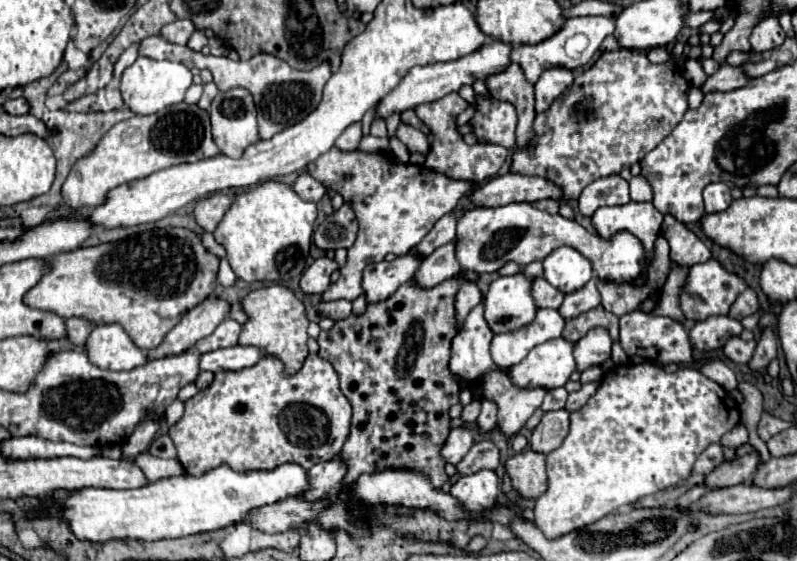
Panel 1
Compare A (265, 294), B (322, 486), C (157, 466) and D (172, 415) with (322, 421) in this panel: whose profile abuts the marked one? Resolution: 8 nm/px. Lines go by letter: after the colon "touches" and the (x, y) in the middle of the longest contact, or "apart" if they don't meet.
A: touches (283, 364)
B: touches (323, 461)
C: touches (181, 465)
D: touches (180, 418)

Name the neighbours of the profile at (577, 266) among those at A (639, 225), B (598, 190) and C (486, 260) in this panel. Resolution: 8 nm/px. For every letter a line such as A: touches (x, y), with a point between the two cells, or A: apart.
A: apart
B: apart
C: touches (575, 250)

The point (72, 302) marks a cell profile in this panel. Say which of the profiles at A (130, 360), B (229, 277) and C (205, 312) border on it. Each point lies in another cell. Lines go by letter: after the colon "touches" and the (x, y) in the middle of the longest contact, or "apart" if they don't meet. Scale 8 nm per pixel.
A: touches (125, 332)
B: touches (217, 273)
C: touches (179, 321)

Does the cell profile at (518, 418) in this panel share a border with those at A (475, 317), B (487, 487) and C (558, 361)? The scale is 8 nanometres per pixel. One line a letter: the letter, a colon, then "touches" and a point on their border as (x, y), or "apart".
A: touches (487, 371)
B: apart
C: touches (519, 387)

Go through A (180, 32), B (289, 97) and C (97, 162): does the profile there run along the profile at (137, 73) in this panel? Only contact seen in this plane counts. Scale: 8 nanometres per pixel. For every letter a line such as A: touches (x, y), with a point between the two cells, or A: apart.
A: apart
B: touches (165, 59)
C: touches (160, 110)

